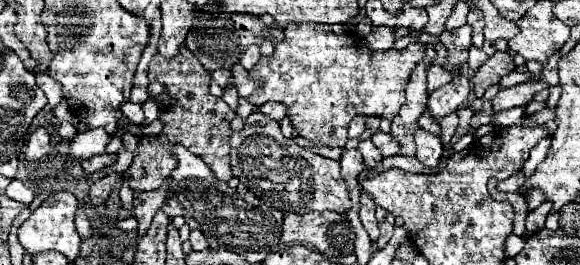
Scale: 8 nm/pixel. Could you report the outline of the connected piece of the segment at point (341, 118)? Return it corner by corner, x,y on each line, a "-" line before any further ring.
304,23
298,26
290,24
287,28
289,31
285,39
274,45
274,55
260,59
258,65
248,73
250,79
262,83
248,97
248,101
252,105
264,105
268,101
278,101
286,105
286,115
298,135
326,147
344,147
348,139
348,125
360,113
376,113
378,117
394,119
406,101
406,83
412,71
416,69
418,61
424,59
424,51
428,49
428,45
414,41
408,49
402,51
372,51
364,41
360,41
352,33
336,35
330,25

